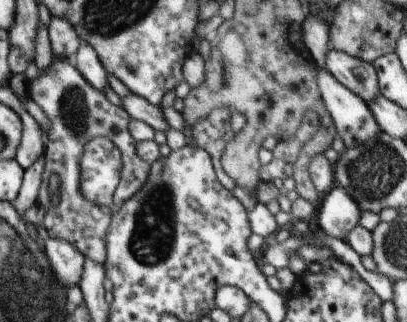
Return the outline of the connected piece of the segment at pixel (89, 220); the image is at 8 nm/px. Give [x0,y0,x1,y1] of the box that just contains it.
[28,59,152,272]

